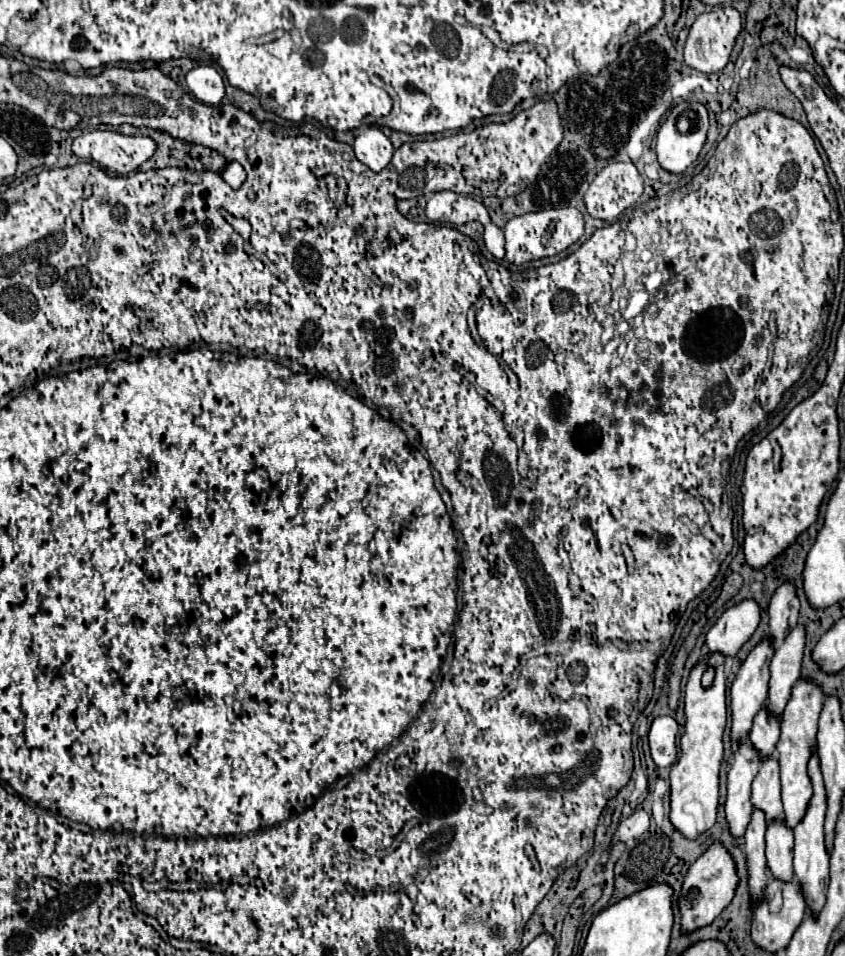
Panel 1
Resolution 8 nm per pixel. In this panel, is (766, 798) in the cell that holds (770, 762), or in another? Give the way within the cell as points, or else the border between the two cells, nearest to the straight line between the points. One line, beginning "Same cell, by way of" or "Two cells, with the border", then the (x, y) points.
Same cell, by way of (769, 783)

